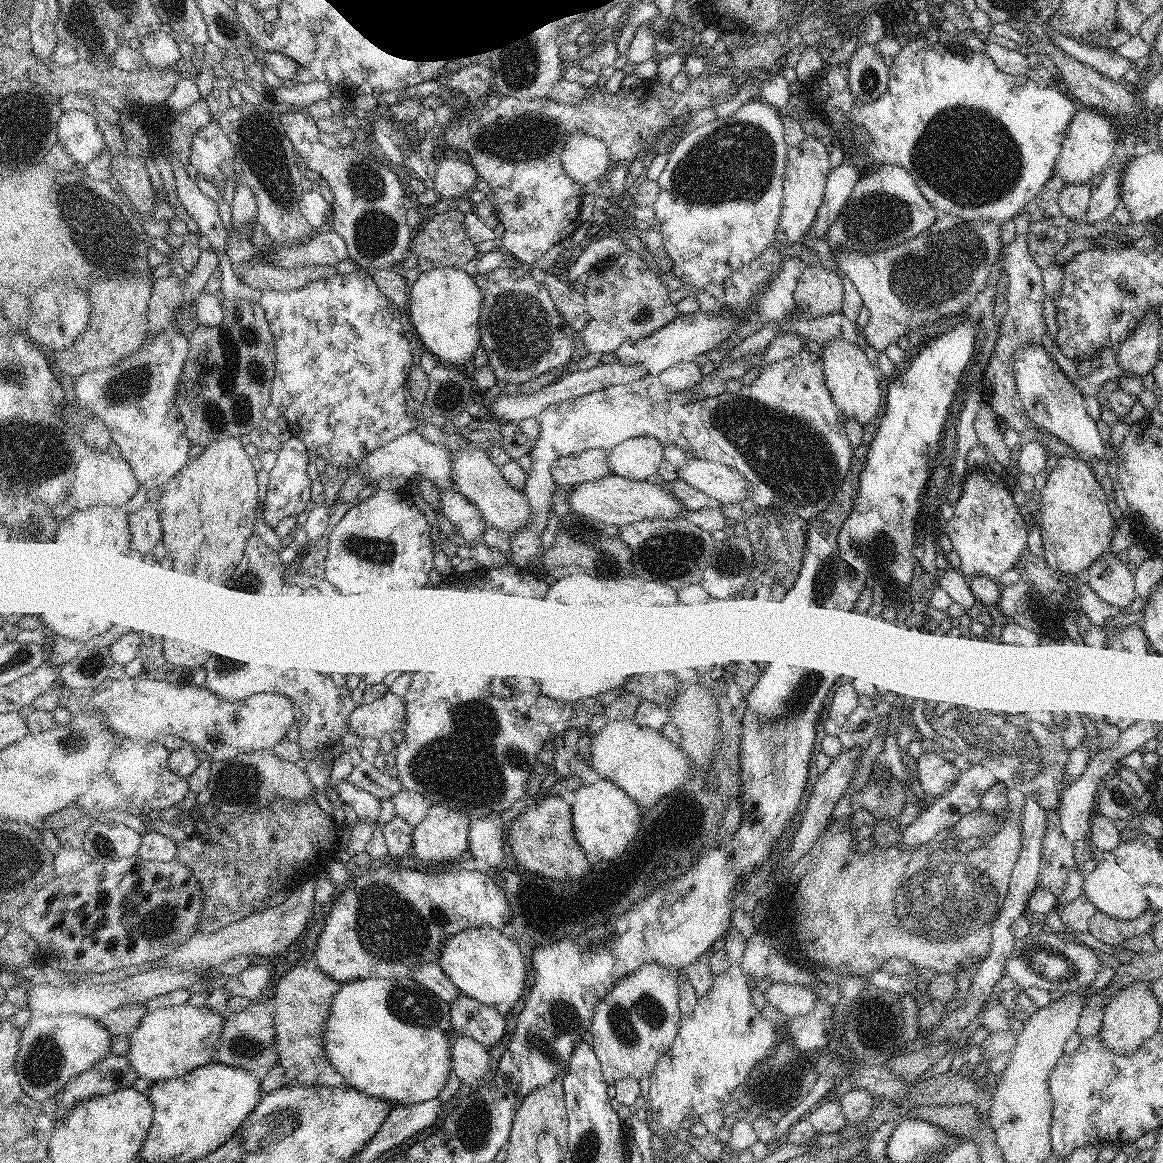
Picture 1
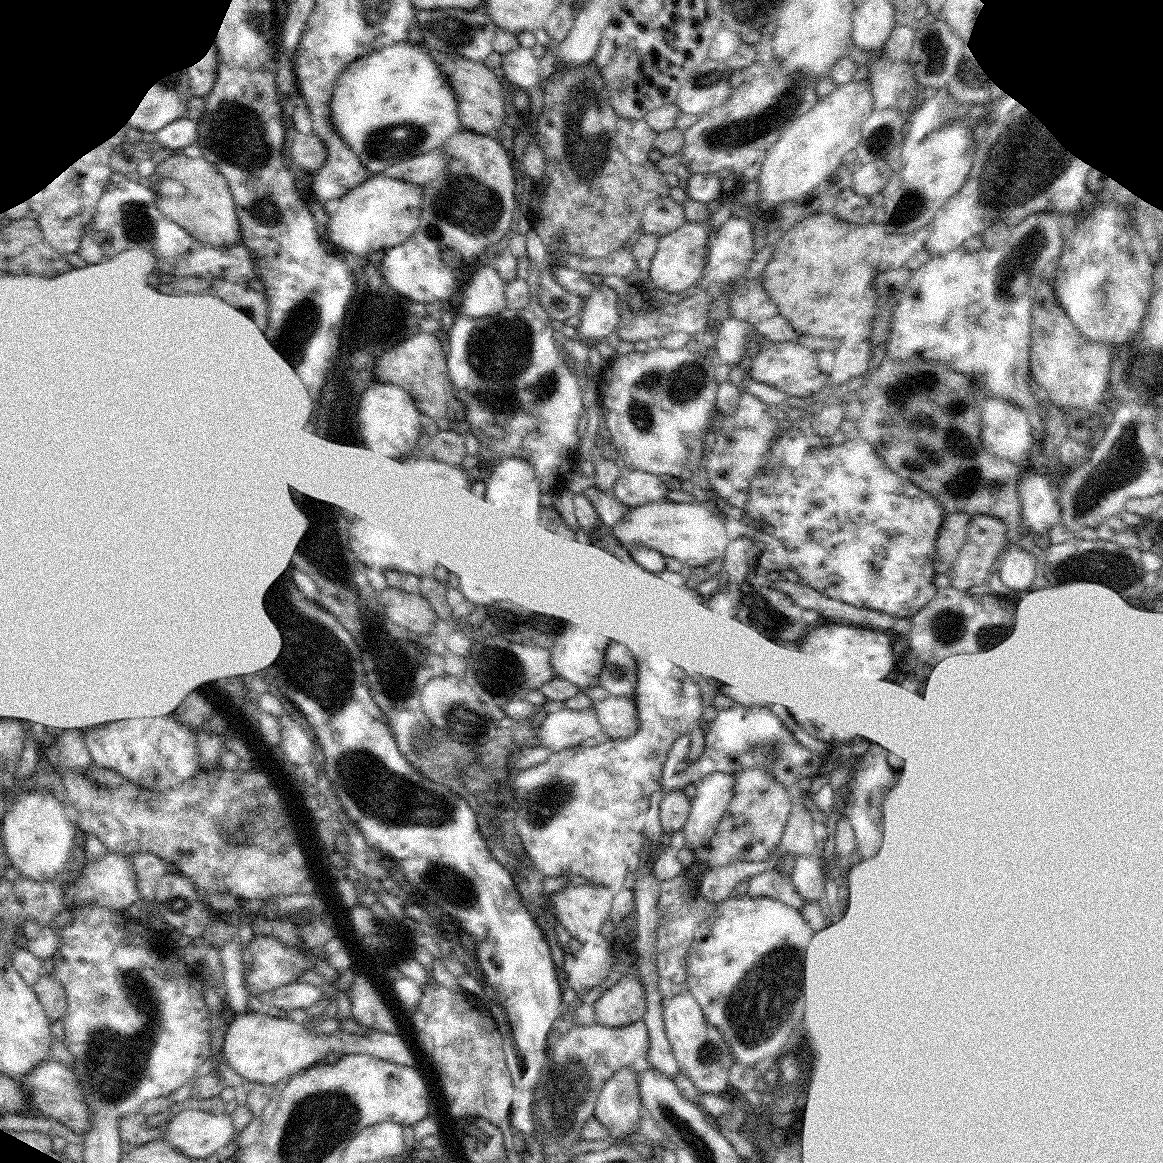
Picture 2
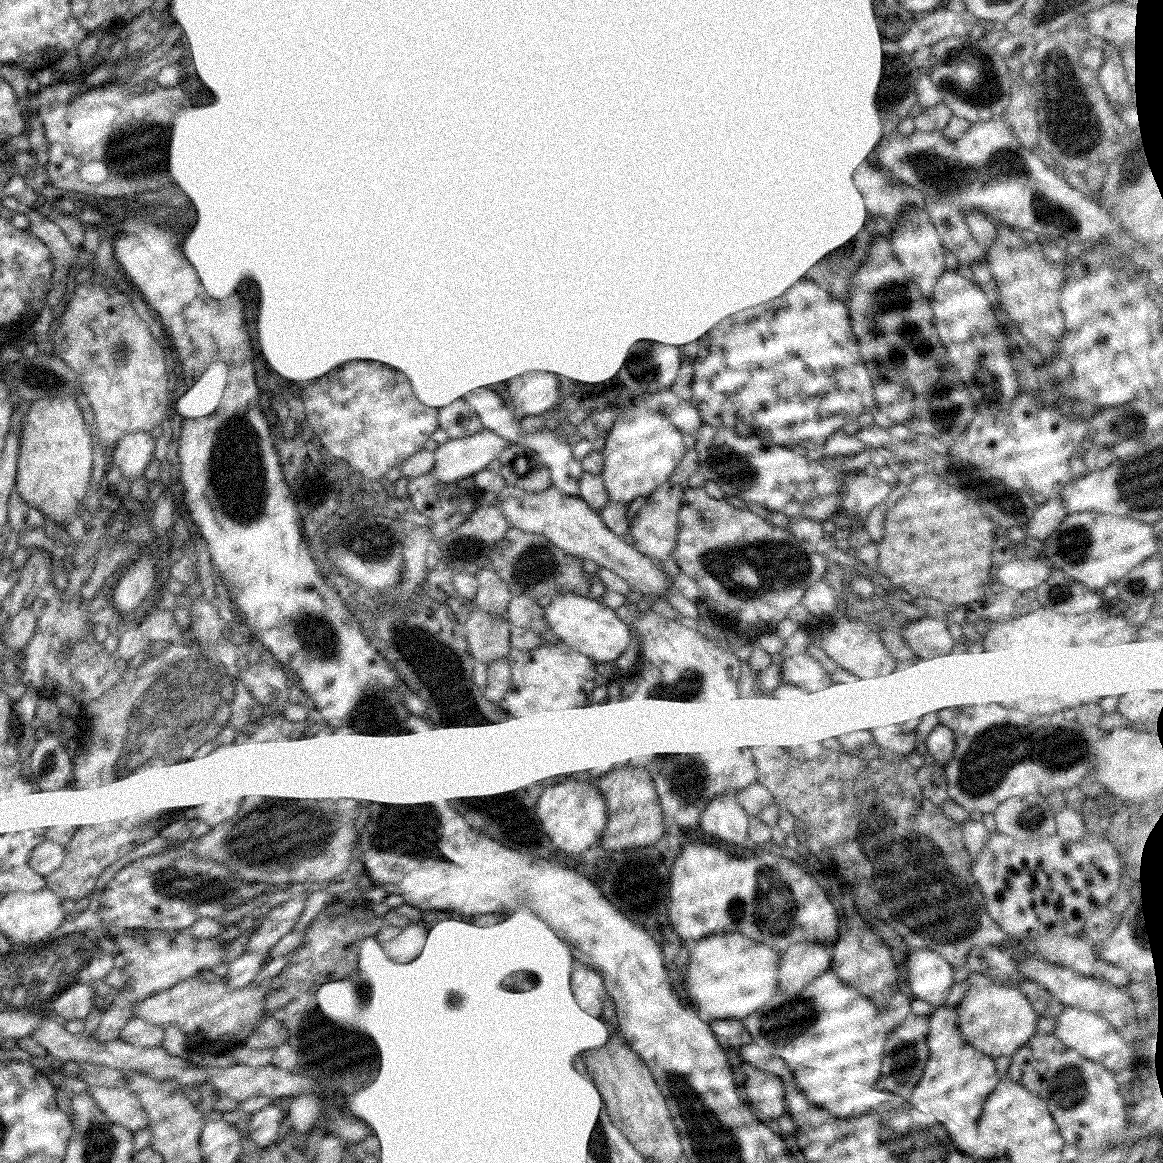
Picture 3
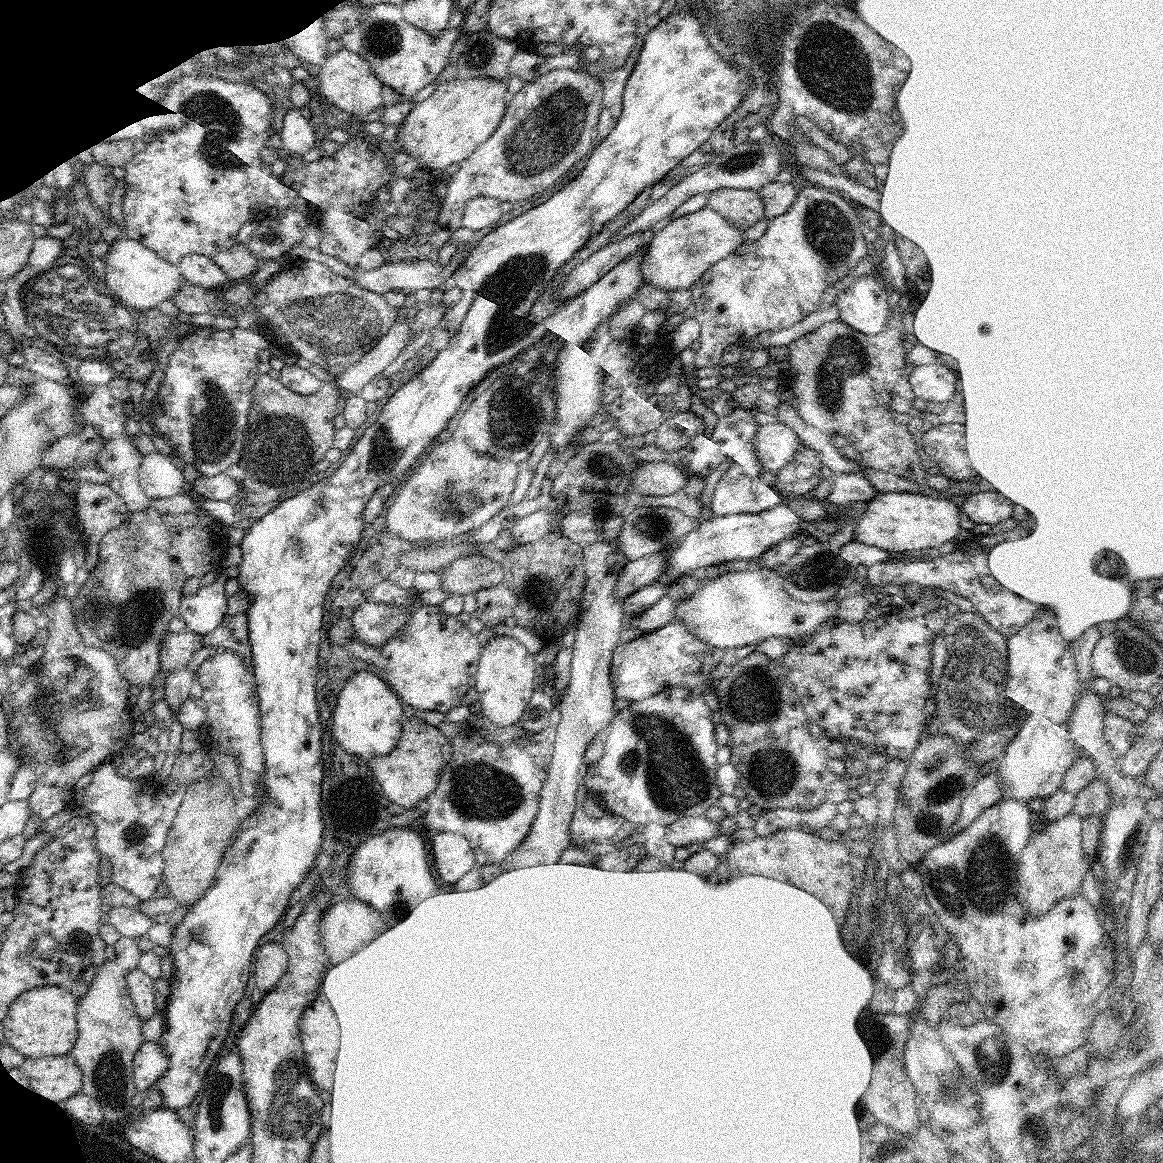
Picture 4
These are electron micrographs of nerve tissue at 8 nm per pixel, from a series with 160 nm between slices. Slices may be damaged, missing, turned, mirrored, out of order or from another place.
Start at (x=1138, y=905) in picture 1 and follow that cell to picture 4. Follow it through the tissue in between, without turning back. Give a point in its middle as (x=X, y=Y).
(x=138, y=279)

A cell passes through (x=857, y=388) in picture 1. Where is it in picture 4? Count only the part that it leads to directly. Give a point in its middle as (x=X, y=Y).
(x=681, y=252)

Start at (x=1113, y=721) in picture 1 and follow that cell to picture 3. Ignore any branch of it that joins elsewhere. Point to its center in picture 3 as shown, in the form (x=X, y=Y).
(x=62, y=654)

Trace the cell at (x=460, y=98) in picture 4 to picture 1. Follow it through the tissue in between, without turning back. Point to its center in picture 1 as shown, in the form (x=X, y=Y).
(x=1075, y=524)

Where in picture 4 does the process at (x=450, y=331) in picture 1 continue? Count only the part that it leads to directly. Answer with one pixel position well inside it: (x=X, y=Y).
(x=898, y=521)

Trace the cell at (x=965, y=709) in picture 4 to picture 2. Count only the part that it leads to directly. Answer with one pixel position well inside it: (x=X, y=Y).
(x=972, y=566)

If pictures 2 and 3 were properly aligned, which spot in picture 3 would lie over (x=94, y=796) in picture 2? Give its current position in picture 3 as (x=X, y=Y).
(x=72, y=906)

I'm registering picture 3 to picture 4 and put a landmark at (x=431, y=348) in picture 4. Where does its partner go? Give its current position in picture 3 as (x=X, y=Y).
(x=226, y=585)

